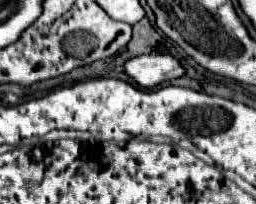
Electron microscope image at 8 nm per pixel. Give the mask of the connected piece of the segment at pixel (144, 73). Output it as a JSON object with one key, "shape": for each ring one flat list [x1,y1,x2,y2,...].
{"shape":[[150,54,136,56,126,62,126,74,136,80,142,88,154,88,166,80,182,78,186,74,184,66,170,54]]}

